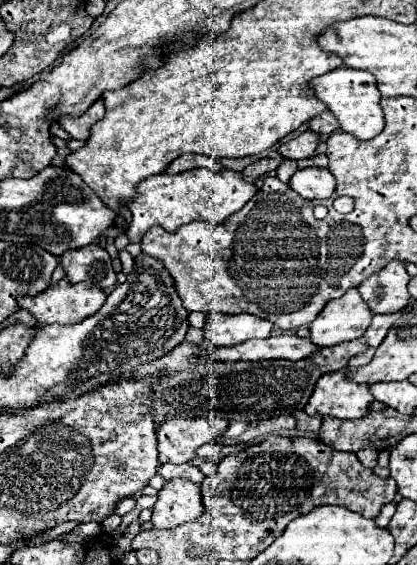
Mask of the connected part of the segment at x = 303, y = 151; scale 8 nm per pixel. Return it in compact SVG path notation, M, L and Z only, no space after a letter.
M305 131L301 133L299 137L291 139L291 141L285 141L277 151L281 157L285 159L307 159L315 153L319 145L319 135L315 131Z

